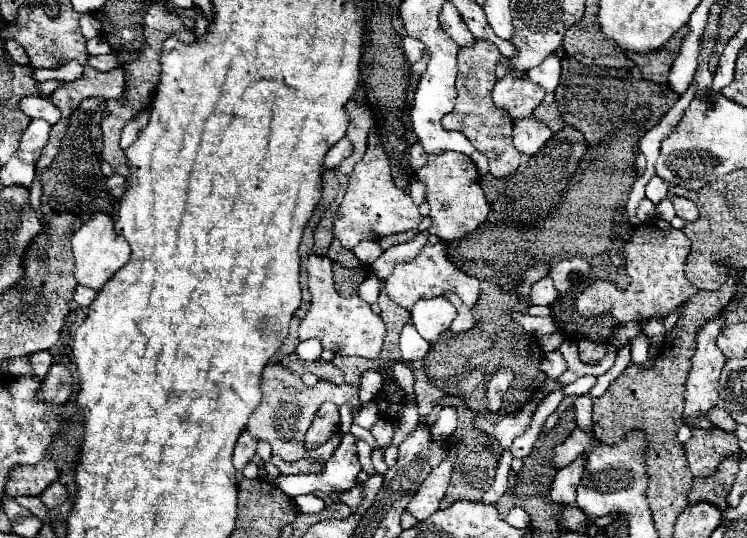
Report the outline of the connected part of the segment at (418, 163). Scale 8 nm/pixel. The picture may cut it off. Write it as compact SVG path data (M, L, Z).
M415 143L415 145L411 147L411 167L417 171L417 169L421 169L425 163L427 163L427 153L421 149L419 143Z

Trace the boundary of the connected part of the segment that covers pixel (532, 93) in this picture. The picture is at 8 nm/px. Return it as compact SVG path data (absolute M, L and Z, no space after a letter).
M507 73L493 87L493 103L505 109L511 117L525 117L543 101L545 89L529 81L525 73Z

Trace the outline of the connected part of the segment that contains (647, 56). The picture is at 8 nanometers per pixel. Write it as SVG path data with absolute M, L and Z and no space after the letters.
M683 27L661 49L653 51L653 53L629 53L629 57L641 69L645 79L655 81L655 83L667 83L669 69L679 53L679 47L681 47L681 41L685 35L687 35L687 29Z

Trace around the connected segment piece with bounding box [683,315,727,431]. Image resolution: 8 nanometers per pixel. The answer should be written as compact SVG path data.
M717 315L713 321L707 321L699 333L697 333L697 349L695 349L695 355L693 355L693 367L689 371L689 377L687 377L687 391L685 391L685 411L683 411L683 421L689 425L689 427L699 427L699 429L713 429L713 423L707 419L707 411L713 409L717 405L717 387L719 387L719 375L721 375L721 369L725 365L725 357L723 353L717 349L717 335L719 331L723 329L723 317Z

